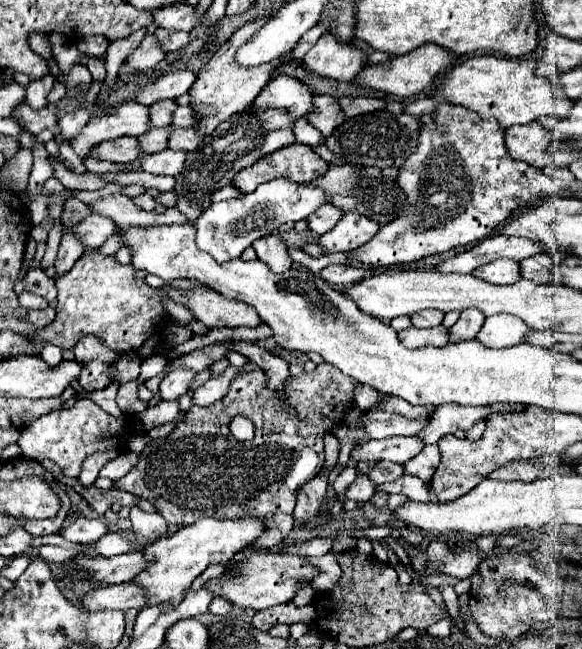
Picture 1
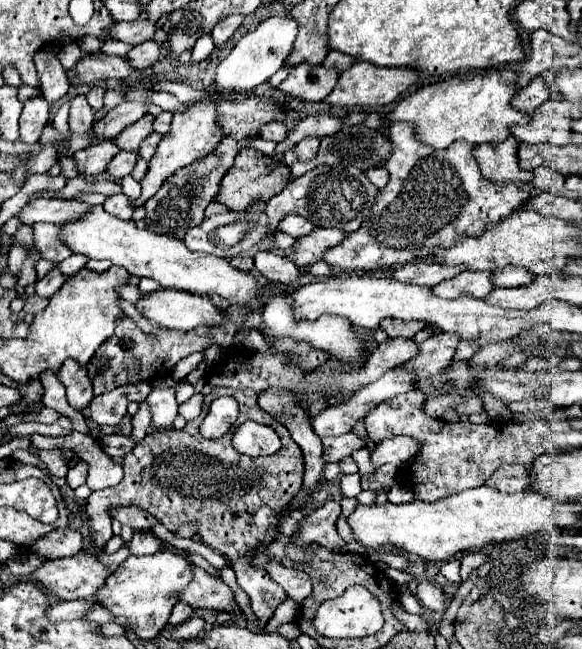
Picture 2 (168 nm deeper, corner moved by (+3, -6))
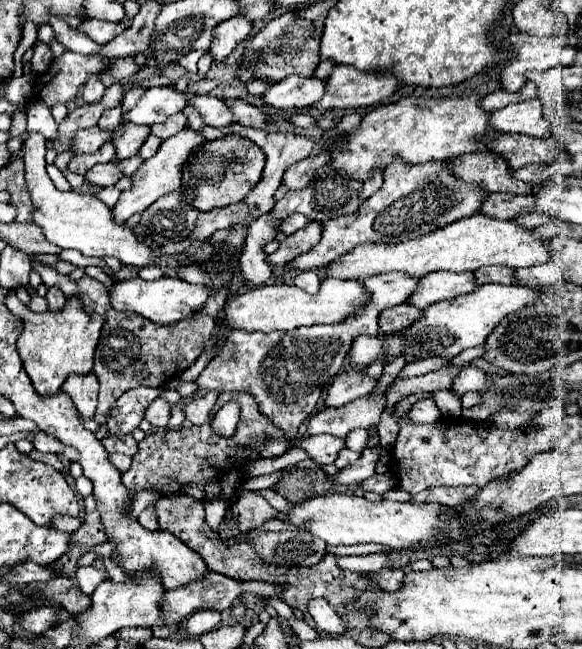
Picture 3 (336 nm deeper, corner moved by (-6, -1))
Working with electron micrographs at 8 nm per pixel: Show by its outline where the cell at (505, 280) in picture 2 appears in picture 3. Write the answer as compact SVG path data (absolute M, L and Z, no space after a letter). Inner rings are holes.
M487 266L475 272L477 276L477 284L487 284L487 282L495 282L495 284L511 284L515 278L515 268L507 268L507 266Z

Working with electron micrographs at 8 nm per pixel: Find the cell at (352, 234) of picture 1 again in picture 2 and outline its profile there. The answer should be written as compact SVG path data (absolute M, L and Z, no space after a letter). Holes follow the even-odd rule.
M314 229L312 233L296 239L294 247L292 247L292 255L288 257L292 263L300 265L310 265L320 261L320 255L328 249L334 247L336 243L340 243L340 239L344 239L344 231L340 229Z

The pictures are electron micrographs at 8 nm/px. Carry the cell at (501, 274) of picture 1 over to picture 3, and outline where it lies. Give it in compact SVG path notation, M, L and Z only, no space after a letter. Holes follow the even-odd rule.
M433 272L421 278L417 290L409 296L409 302L421 310L427 306L441 302L441 300L453 300L457 296L469 294L477 288L475 274L453 274L453 272Z

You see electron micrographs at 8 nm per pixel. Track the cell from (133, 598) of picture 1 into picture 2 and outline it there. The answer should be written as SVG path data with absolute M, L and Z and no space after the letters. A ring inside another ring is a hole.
M76 599L76 601L60 601L48 607L46 617L50 621L70 621L70 619L82 619L92 609L90 601Z

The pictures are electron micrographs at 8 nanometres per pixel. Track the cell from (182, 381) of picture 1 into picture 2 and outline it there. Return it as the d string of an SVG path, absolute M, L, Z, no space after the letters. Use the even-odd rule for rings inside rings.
M172 387L164 389L152 389L146 397L148 409L152 413L152 431L156 429L170 429L172 421L178 415L178 403L176 403L176 391Z

